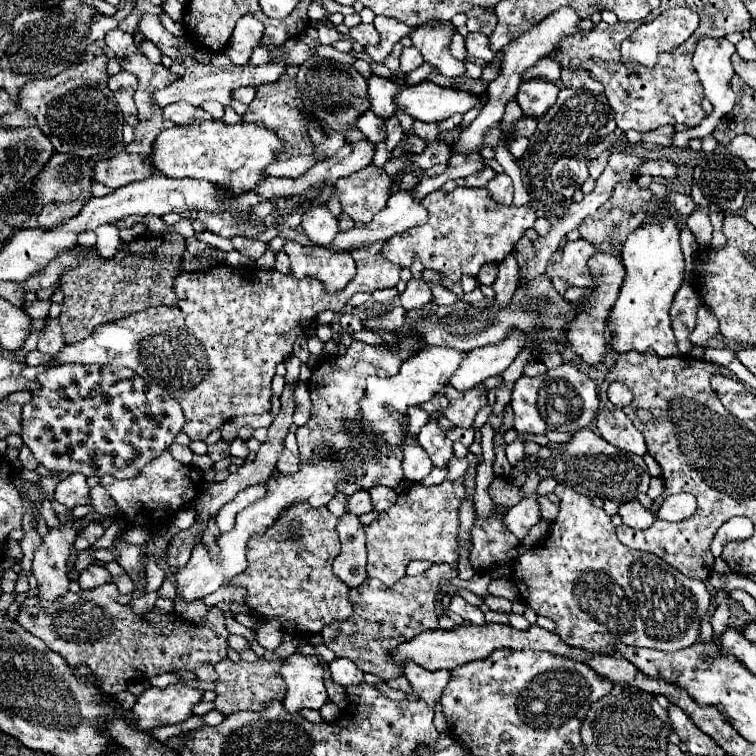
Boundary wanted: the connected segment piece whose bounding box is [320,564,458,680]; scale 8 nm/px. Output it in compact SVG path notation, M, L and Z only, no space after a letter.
M434 564L428 572L420 576L404 576L394 588L386 588L376 578L366 578L364 584L350 590L350 602L352 602L352 616L348 620L330 624L322 628L322 640L324 644L342 658L352 660L362 672L376 674L384 680L398 678L402 674L402 666L392 662L390 652L400 646L402 642L412 640L420 632L438 628L436 618L436 594L440 588L440 582L458 576L458 570L448 564Z

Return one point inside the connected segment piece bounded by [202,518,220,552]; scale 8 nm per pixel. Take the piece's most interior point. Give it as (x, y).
(211, 532)

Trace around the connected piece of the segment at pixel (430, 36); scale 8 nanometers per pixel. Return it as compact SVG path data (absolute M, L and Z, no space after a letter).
M446 22L436 28L416 28L416 32L410 36L412 44L420 50L424 62L432 64L432 68L436 68L438 74L448 78L462 76L466 72L464 64L450 54L448 46L452 34L454 34L454 26Z

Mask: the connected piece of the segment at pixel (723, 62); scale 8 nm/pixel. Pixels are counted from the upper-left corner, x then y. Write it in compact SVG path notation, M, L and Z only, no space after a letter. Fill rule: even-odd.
M702 38L696 46L694 58L692 58L692 66L700 76L700 82L706 90L706 98L712 102L713 112L708 115L702 122L688 131L676 132L672 140L674 146L686 146L691 139L704 138L715 130L720 118L726 116L732 108L734 108L734 92L730 88L730 78L734 76L734 68L730 62L730 56L736 52L736 46L730 44L726 38ZM684 138L684 140L682 140Z

